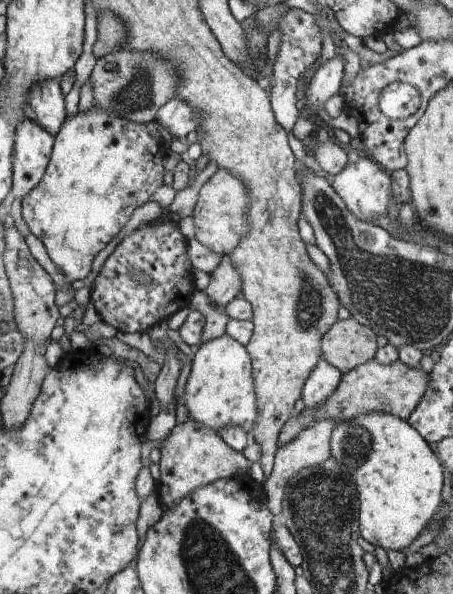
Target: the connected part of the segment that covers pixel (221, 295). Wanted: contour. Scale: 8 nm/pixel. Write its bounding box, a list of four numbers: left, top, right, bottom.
[204,256,242,307]

